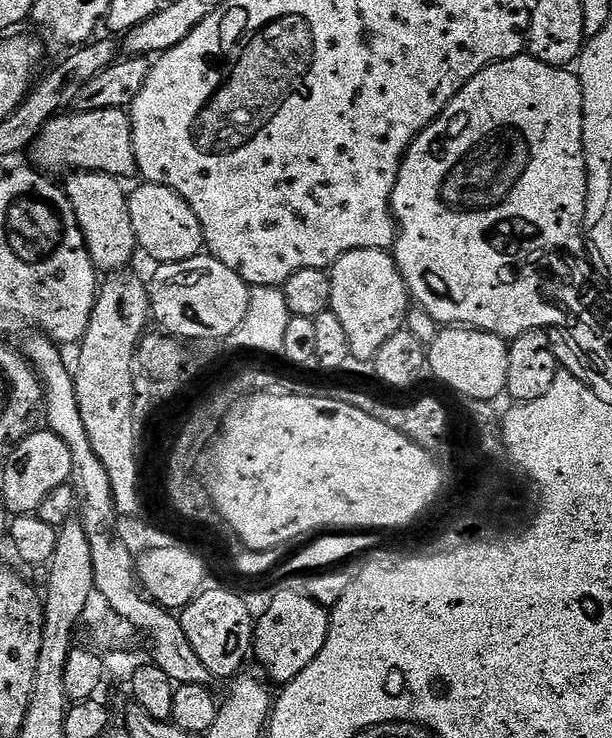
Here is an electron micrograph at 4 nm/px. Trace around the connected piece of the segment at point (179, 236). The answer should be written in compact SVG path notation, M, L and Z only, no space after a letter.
M140 182L136 189L128 192L128 205L139 251L156 260L157 265L186 262L205 251L202 222L198 222L198 214L194 214L194 210L190 210L188 203L174 190L161 184Z

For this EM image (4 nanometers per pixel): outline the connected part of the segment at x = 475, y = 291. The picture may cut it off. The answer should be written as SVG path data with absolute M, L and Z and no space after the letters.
M521 54L510 58L509 60L500 60L496 64L488 64L474 78L470 78L470 82L466 82L466 86L457 96L451 100L446 106L446 110L434 123L426 130L422 130L417 134L416 140L408 147L408 151L404 153L404 161L400 164L398 170L398 182L394 186L394 194L392 195L392 214L396 218L397 234L396 243L394 245L394 255L396 257L396 265L402 274L402 278L408 287L408 295L421 308L426 310L426 314L430 314L430 318L434 318L436 323L441 326L463 326L466 328L477 328L480 332L489 332L495 336L501 336L505 342L511 342L517 336L526 334L527 332L538 332L550 328L559 328L564 323L565 315L563 307L565 305L566 294L577 291L584 286L589 277L591 277L594 269L590 263L590 248L586 243L586 229L584 227L584 215L586 214L586 206L588 205L588 167L586 166L586 158L584 157L584 103L582 102L582 86L580 85L580 77L575 71L568 68L555 68L546 62L536 60L530 54Z

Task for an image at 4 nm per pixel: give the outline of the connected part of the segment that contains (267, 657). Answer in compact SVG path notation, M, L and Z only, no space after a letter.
M303 591L278 593L269 602L268 609L261 616L259 613L254 624L252 650L254 660L264 667L263 675L276 686L289 684L298 678L298 674L302 674L302 670L306 670L306 666L318 658L322 646L326 646L329 619L329 609L319 605Z

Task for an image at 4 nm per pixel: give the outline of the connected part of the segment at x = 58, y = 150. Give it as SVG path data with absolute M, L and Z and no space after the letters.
M123 108L90 110L55 116L41 130L40 137L36 139L34 145L35 152L37 160L35 163L48 174L56 174L52 172L64 172L63 174L101 172L117 178L137 175L132 117Z

